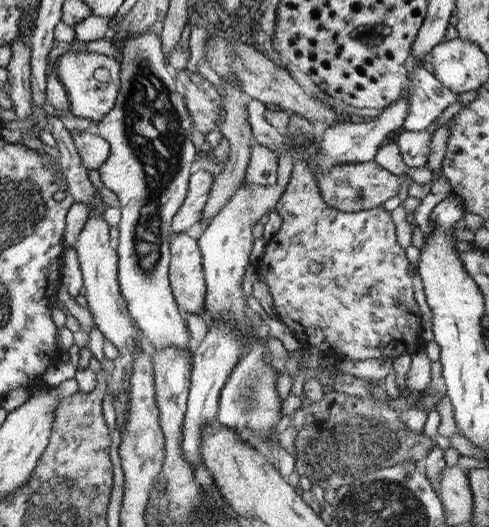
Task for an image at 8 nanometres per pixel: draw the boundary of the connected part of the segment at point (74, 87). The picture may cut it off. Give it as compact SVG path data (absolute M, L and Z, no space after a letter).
M67 51L55 61L57 78L65 88L71 115L81 119L90 119L96 123L110 109L113 109L120 87L119 68L116 59L109 59L89 51Z

